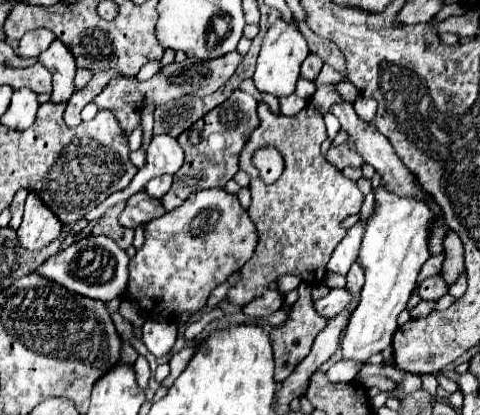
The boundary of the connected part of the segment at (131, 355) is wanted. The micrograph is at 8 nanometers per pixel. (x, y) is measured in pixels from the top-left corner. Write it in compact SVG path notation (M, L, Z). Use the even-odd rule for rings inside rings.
M121 340L121 360L127 362L127 364L133 364L135 358L137 358L137 350L129 344L129 340Z

